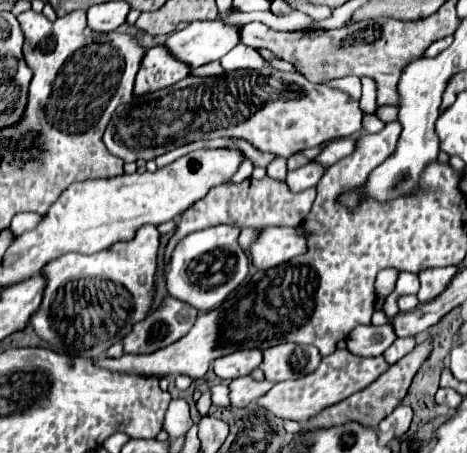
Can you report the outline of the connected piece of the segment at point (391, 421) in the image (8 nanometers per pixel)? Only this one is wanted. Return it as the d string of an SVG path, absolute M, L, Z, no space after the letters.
M399 405L399 407L395 407L395 411L393 411L391 415L387 415L387 417L381 421L379 429L381 429L381 431L393 429L395 435L401 437L401 435L409 429L409 425L411 425L411 417L413 417L413 409L407 407L407 405Z

